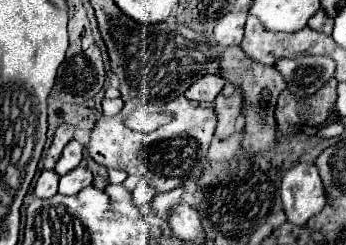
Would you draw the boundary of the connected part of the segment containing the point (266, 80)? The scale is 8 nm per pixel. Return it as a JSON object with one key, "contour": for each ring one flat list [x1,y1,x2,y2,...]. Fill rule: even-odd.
{"contour":[[231,46,225,50,221,60,221,76,229,82,233,82,237,88,241,88,245,98,245,138,243,148,251,154,261,154,263,150,269,150,275,146,275,134,277,134,277,122,275,122,275,104,279,98,279,92,287,88,285,78,275,70,275,66,265,66,255,60,251,60,241,46]]}

